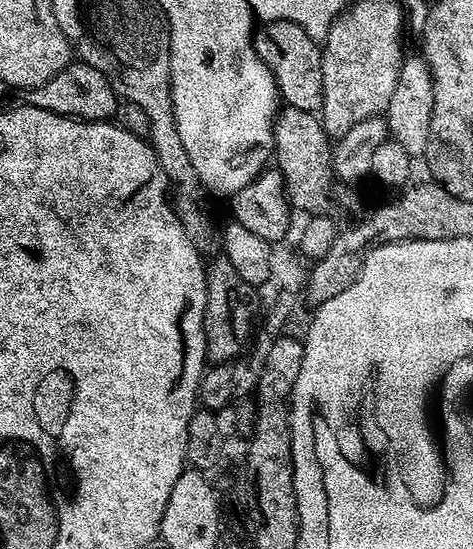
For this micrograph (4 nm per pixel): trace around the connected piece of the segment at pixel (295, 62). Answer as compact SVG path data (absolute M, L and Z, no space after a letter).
M267 19L254 28L252 40L260 61L270 70L281 102L287 107L317 112L322 105L322 48L300 25L287 19Z

